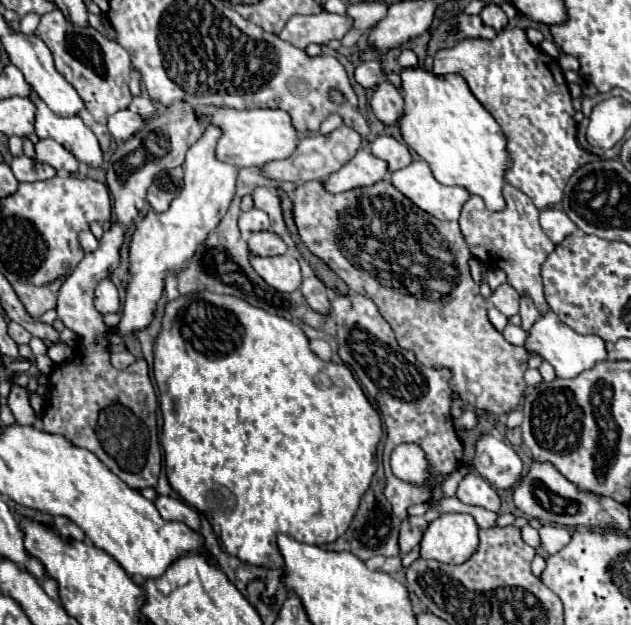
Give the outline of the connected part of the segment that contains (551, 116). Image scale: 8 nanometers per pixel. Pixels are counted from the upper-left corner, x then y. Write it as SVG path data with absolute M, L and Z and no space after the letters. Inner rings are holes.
M506 28L494 40L464 40L454 48L438 50L434 56L432 72L436 72L438 76L448 72L458 72L464 76L472 94L496 118L506 134L506 148L512 162L512 166L506 170L506 180L512 186L520 188L526 196L530 196L538 210L550 208L562 200L568 176L572 176L572 172L580 168L580 164L586 164L588 160L598 160L598 156L578 148L576 122L572 118L574 106L570 106L572 98L566 80L562 82L562 68L556 60L548 58L542 50L532 46L522 28Z

